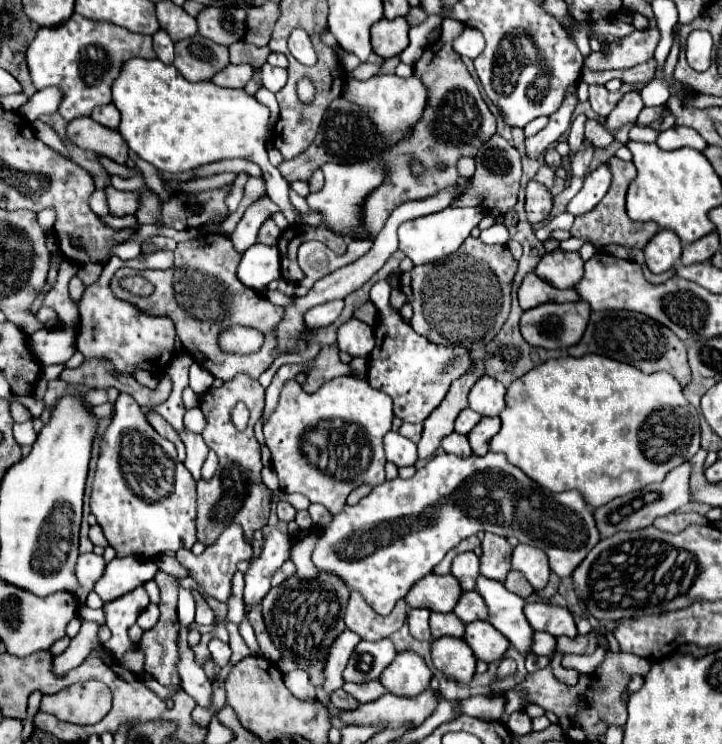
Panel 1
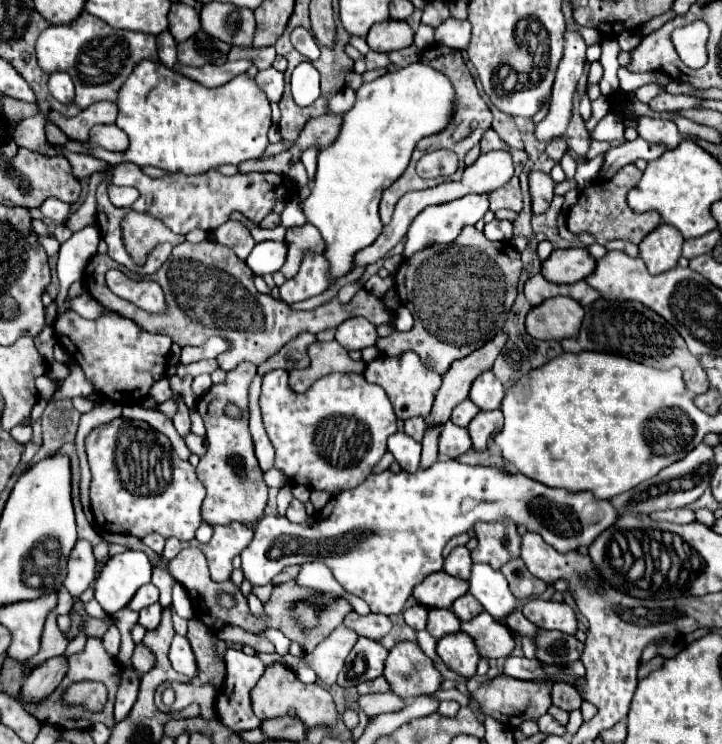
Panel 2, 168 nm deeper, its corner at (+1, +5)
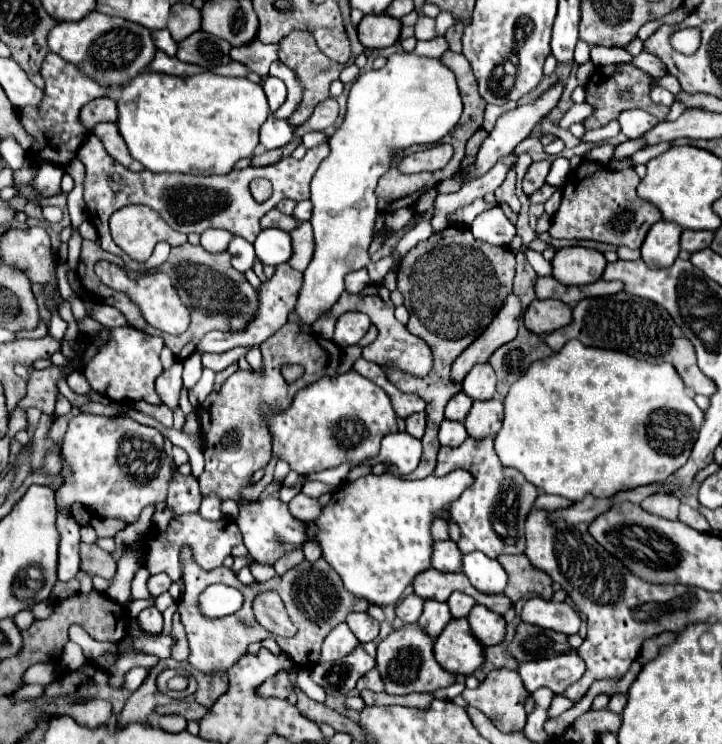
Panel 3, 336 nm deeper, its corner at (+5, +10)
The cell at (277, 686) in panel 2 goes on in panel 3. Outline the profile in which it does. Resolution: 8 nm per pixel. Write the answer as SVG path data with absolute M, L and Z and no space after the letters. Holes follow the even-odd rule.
M288 670L276 672L276 676L268 678L256 690L256 694L258 696L264 696L264 698L286 698L292 692L294 692L294 686L292 686L292 678L290 678L290 672Z

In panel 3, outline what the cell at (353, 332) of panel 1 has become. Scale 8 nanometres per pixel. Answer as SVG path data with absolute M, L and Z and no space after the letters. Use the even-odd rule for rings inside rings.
M346 312L338 318L332 340L340 348L348 348L352 344L358 344L360 338L368 332L368 328L370 328L370 318L364 312Z

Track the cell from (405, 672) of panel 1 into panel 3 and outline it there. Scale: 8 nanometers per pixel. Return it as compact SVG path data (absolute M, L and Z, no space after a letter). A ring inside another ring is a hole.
M406 624L402 630L390 632L380 644L376 654L376 666L384 680L388 694L412 694L412 692L434 692L454 684L454 674L446 672L434 658L434 640L422 632L418 624Z

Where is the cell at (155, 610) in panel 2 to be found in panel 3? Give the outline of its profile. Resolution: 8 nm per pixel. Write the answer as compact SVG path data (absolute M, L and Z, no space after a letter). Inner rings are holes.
M154 606L142 610L142 612L138 614L138 622L140 622L140 626L142 626L146 632L150 632L150 634L162 632L162 614L160 614Z

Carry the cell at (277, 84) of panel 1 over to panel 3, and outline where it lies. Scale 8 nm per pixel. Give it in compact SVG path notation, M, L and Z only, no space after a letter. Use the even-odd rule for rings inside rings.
M268 76L268 78L264 78L262 88L264 88L266 98L268 98L268 102L270 102L270 110L274 112L274 110L286 100L284 82L282 82L282 80L276 80L276 78L272 78L272 76Z

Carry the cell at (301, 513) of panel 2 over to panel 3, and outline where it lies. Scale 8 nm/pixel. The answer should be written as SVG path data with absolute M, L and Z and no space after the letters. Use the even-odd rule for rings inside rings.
M298 492L298 494L290 500L288 508L290 508L292 516L296 516L296 518L300 518L300 520L316 520L316 516L320 514L320 504L318 504L318 500L308 498L308 496L304 496L302 492Z

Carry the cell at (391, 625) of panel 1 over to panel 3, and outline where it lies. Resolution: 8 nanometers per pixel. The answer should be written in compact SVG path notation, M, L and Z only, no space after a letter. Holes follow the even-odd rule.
M352 612L346 618L346 624L350 626L350 630L354 632L354 636L358 636L360 642L370 642L378 636L380 628L378 628L378 620L374 620L372 616L368 616L366 612Z

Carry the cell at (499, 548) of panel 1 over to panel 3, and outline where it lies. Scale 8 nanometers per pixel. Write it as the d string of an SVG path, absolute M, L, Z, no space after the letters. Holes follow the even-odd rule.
M488 436L484 440L464 440L458 448L440 448L438 464L434 474L448 474L456 468L470 470L476 480L468 492L456 500L450 508L450 516L458 522L462 530L462 538L458 548L462 554L470 552L484 552L490 558L498 558L500 554L522 554L524 552L524 520L532 508L532 502L538 496L534 484L530 484L516 468L502 466L500 458L494 452L494 440Z

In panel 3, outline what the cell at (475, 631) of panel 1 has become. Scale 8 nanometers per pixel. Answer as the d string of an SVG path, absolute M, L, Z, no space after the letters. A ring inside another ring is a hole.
M474 606L468 614L468 624L472 628L474 638L482 646L496 646L506 636L506 620L500 614L490 612L484 606Z

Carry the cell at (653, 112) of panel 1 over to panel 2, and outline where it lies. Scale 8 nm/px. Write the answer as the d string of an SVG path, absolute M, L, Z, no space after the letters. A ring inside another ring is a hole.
M660 93L654 97L648 105L654 111L680 111L680 109L692 109L700 103L702 99L696 97L686 97L686 95L670 95L670 93Z

